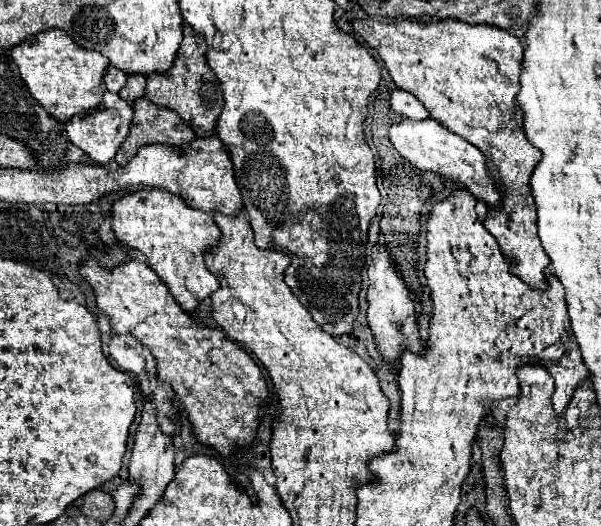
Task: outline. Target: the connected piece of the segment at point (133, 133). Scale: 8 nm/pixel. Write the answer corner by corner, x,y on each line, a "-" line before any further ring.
146,97
134,101
134,119
130,125
130,133
122,147
116,153
116,163
128,163
136,151
144,145
152,143
166,143
166,145
184,145
194,139
194,131
182,123
182,119
170,111
160,109
158,105
150,103

